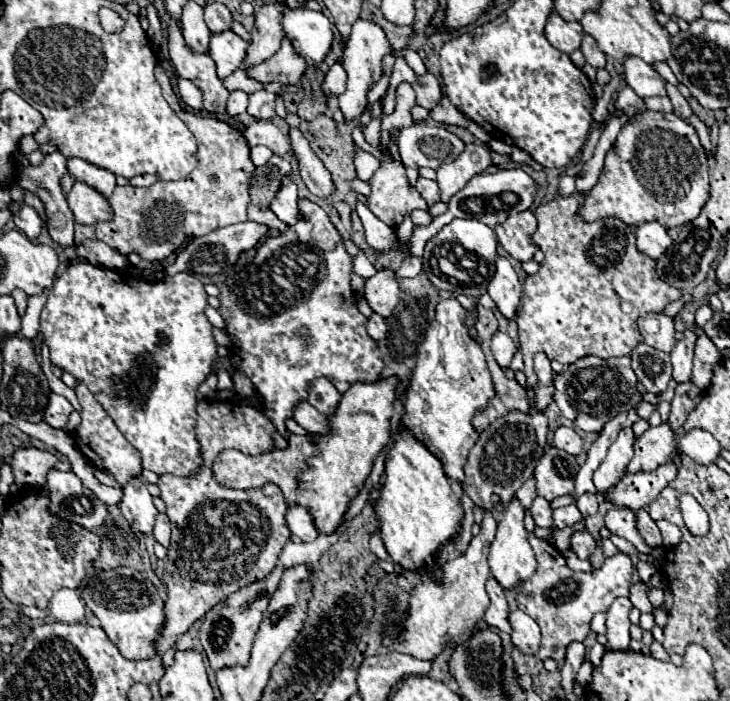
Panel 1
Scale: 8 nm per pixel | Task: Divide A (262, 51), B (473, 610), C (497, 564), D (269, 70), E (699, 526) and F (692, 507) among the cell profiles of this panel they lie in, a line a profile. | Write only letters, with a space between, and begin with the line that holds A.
A
B
C
D
E F

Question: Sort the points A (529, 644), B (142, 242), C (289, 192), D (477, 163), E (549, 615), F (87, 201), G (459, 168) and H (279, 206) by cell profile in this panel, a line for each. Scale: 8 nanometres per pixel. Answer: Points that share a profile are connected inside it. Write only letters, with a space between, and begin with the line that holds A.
A
B
C H
D G
E
F

